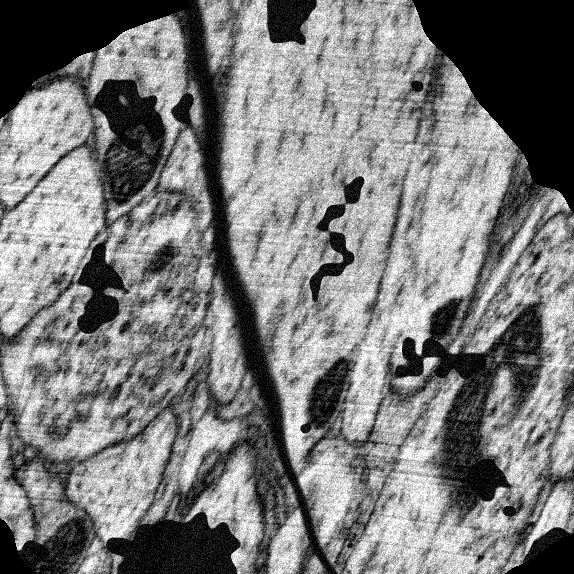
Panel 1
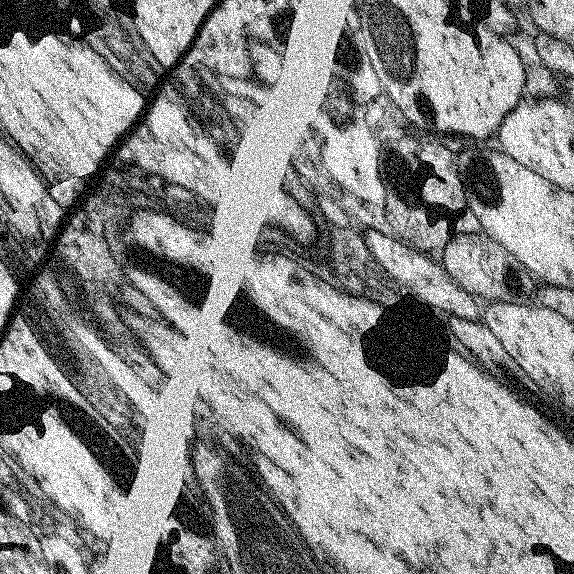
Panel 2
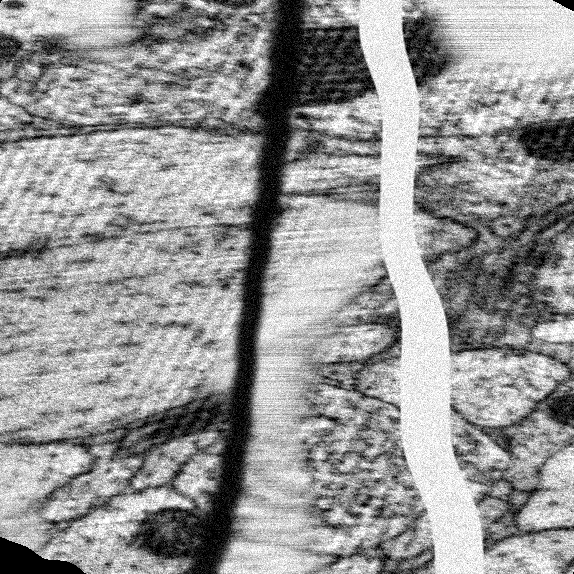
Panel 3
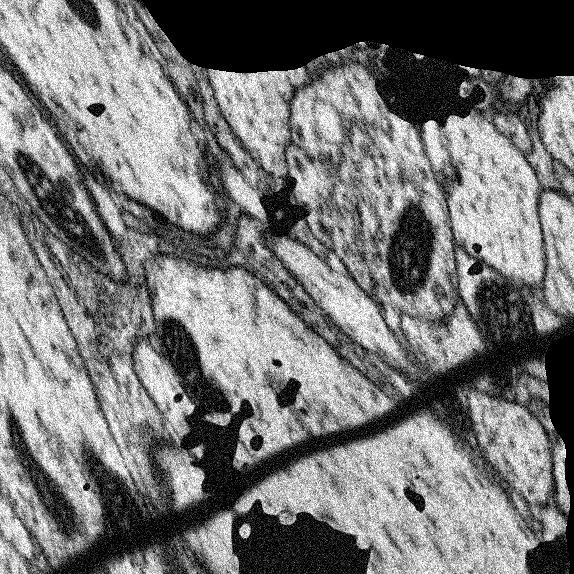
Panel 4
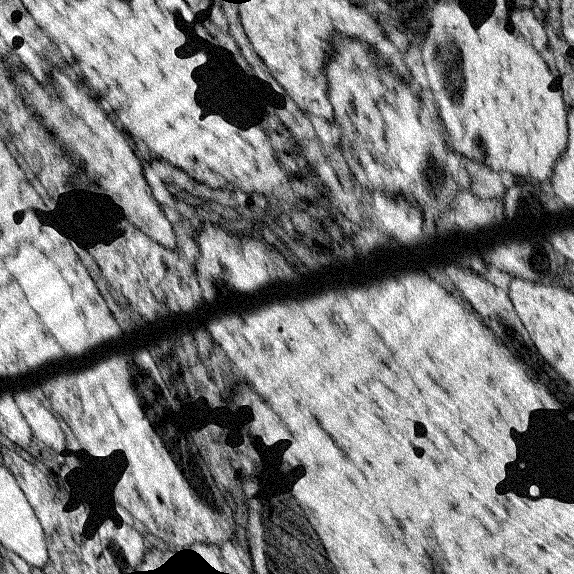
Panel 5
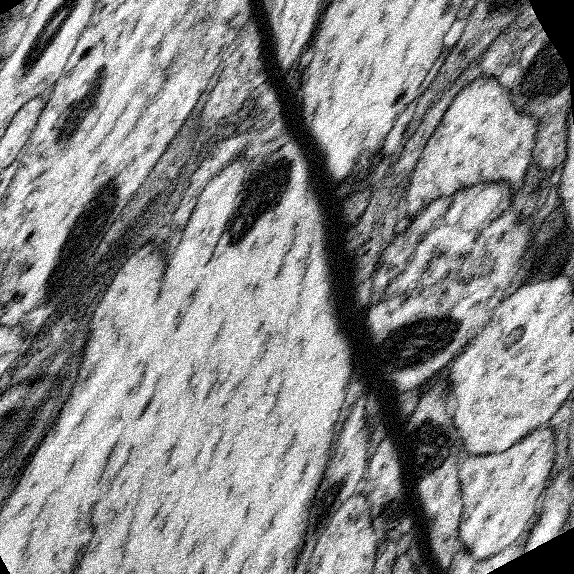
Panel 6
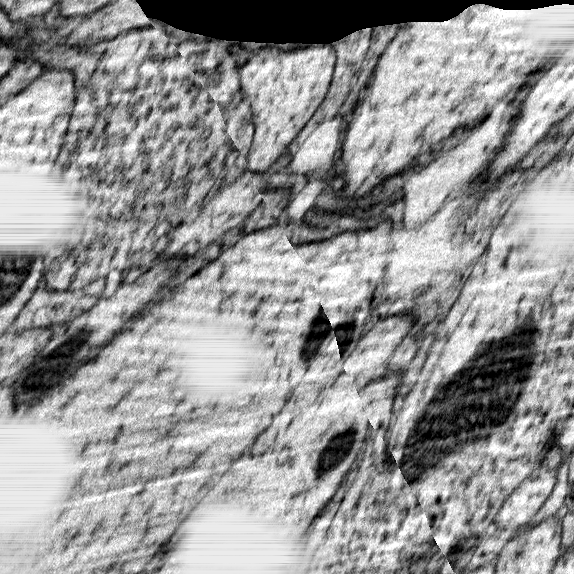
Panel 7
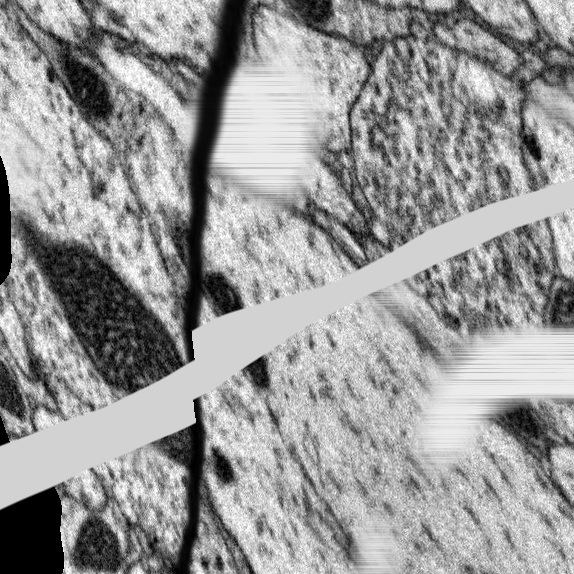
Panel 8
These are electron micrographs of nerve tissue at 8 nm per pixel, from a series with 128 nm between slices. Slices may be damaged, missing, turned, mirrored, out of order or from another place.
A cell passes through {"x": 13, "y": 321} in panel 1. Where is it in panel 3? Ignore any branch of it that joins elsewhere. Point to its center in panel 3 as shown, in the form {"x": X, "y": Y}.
{"x": 227, "y": 568}

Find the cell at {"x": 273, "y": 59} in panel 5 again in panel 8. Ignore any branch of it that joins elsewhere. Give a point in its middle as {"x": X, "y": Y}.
{"x": 319, "y": 69}

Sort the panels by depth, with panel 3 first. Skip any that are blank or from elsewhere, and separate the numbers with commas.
3, 8, 7, 1, 4, 6, 5, 2

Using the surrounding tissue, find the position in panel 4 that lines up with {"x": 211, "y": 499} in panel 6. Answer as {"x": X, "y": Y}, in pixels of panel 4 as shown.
{"x": 397, "y": 518}

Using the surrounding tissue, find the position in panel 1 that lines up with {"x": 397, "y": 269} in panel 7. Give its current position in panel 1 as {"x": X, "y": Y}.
{"x": 311, "y": 476}

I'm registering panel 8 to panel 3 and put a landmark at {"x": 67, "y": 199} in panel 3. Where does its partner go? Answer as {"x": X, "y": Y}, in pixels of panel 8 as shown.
{"x": 308, "y": 561}

